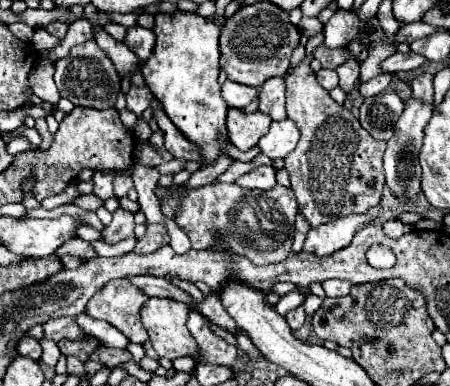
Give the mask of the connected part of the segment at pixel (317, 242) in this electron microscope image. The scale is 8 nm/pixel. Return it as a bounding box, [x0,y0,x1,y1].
[304,203,382,257]

